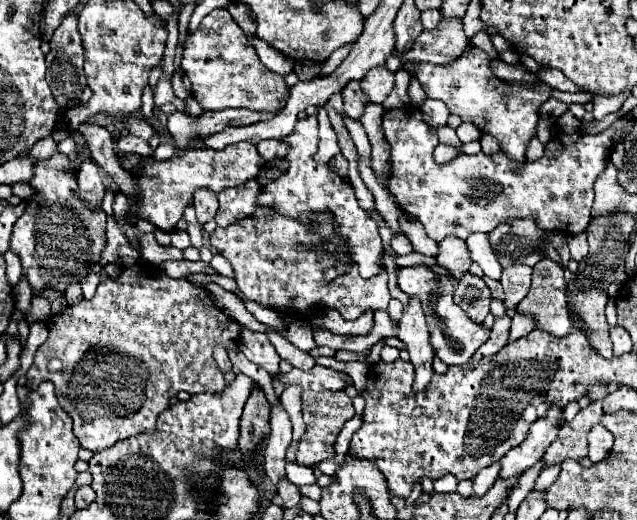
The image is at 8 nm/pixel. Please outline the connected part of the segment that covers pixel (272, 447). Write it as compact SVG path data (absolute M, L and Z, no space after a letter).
M279 404L271 406L271 416L269 416L269 426L271 432L265 442L265 452L263 452L263 466L273 484L277 484L285 476L285 452L291 444L291 420L285 412L285 408Z

